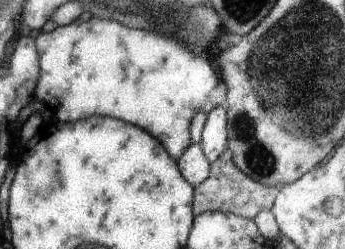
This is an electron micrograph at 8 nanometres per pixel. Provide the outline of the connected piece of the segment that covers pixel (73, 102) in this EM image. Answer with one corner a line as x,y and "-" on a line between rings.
91,17
88,21
78,20
72,22
72,24
59,26
55,30
52,30
52,32
40,32
35,40
37,43
37,51
40,53
41,75
38,79
34,96
36,100
49,105
60,122
74,122
78,118
86,118
86,116
92,116
92,114
100,114
100,116
114,116
114,118
120,118
120,120
138,124
140,128
146,128
146,132
152,132
165,145
165,149
175,161
185,154
186,146
190,144
190,132
188,130
190,130
192,116
196,114
196,110
206,110
206,113
210,112
210,108
206,106
208,94
220,84
220,78
218,78
216,70
212,68
212,60
208,55
202,54
202,56
198,56
198,54
190,52
190,46
186,46
184,42
174,40
172,36
164,36
164,34
158,34
158,32
152,32
152,30
130,28
120,24
116,20
96,17

